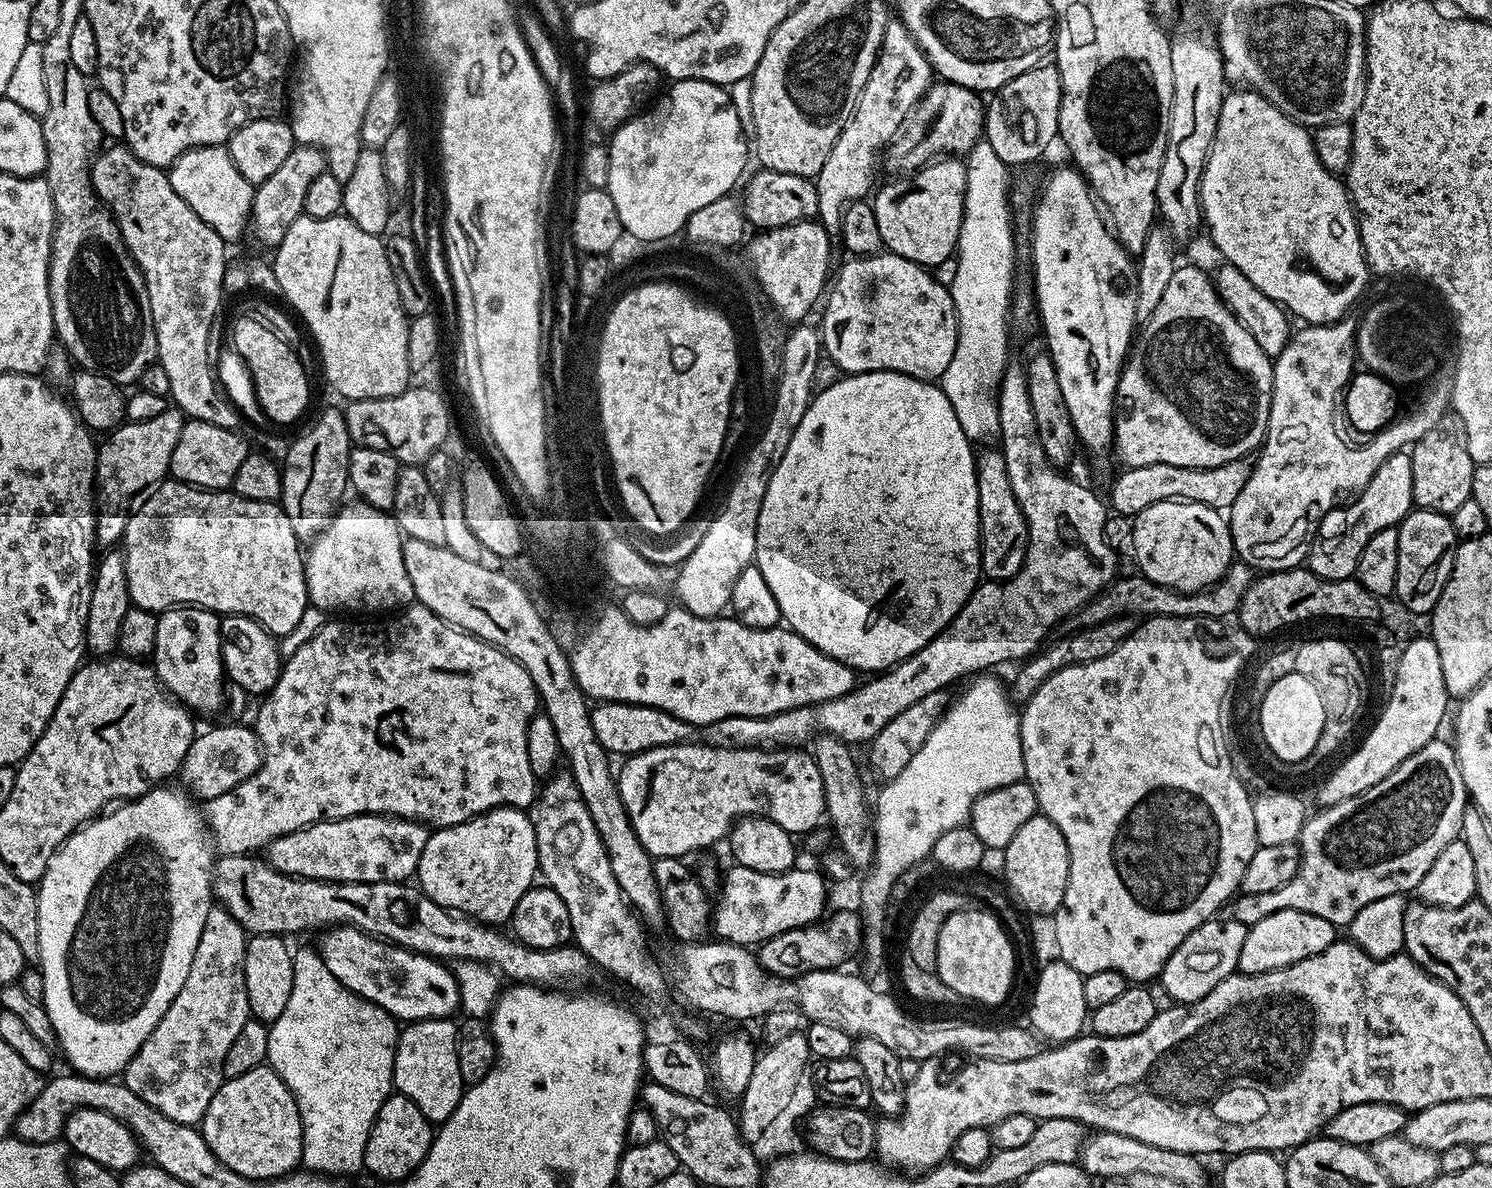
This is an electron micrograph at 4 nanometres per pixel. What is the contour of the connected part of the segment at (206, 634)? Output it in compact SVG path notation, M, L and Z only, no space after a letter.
M181 606L170 608L159 613L158 638L154 638L154 650L151 659L154 661L156 677L164 685L164 691L169 696L180 701L185 708L193 713L216 712L226 704L226 677L222 662L222 638L220 637L220 616L199 606Z

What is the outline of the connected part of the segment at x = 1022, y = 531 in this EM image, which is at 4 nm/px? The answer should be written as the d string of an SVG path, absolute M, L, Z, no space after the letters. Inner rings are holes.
M999 450L980 452L976 457L978 478L978 514L980 515L980 571L989 581L999 582L1014 578L1022 570L1028 549L1028 527L1010 487L1006 474L1006 458Z

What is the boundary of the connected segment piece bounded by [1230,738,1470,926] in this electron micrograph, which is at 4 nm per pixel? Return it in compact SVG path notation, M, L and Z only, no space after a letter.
M1443 738L1434 739L1426 746L1422 746L1422 750L1410 754L1410 758L1406 758L1406 762L1402 762L1402 766L1398 766L1398 770L1386 774L1386 778L1382 778L1382 782L1378 782L1378 786L1370 786L1370 790L1362 790L1362 794L1354 794L1354 798L1346 798L1346 802L1321 807L1319 809L1321 812L1316 812L1313 816L1311 813L1304 821L1304 829L1300 831L1298 841L1300 865L1296 876L1290 878L1290 882L1286 882L1286 886L1278 886L1278 890L1269 890L1266 894L1240 892L1231 901L1231 919L1251 926L1254 922L1262 922L1262 918L1270 918L1270 914L1278 914L1278 910L1302 910L1306 914L1318 914L1318 918L1326 918L1326 922L1331 924L1346 926L1354 918L1354 914L1358 914L1358 910L1362 910L1362 906L1370 906L1370 902L1378 902L1378 898L1386 898L1390 894L1408 894L1415 890L1422 882L1426 870L1430 870L1430 866L1434 866L1434 858L1438 858L1438 854L1442 854L1442 850L1459 837L1462 814L1468 807L1470 807L1468 791L1465 790L1462 782L1462 770L1458 766L1456 749L1449 741L1447 744Z

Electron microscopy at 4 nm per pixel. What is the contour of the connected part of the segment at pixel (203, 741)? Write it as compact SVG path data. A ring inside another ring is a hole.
M227 722L224 726L216 726L204 733L199 733L192 740L190 750L187 751L187 756L184 759L183 766L180 767L178 773L179 779L182 778L183 787L197 799L207 802L213 800L221 794L226 794L228 790L232 790L234 786L240 785L258 770L263 760L263 752L260 746L260 740L256 736L253 727L244 726L242 722Z

